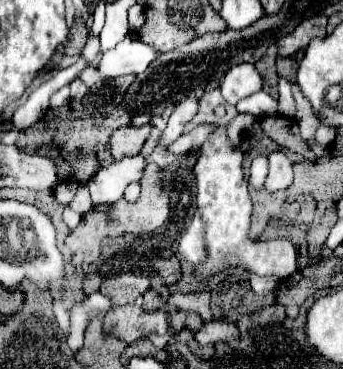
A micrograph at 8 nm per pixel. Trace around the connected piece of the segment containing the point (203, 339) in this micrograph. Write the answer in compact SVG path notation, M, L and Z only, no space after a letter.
M209 321L203 323L203 327L195 333L195 339L199 345L209 345L209 343L217 343L217 341L229 341L229 339L237 339L239 331L235 325L227 323L227 321Z

